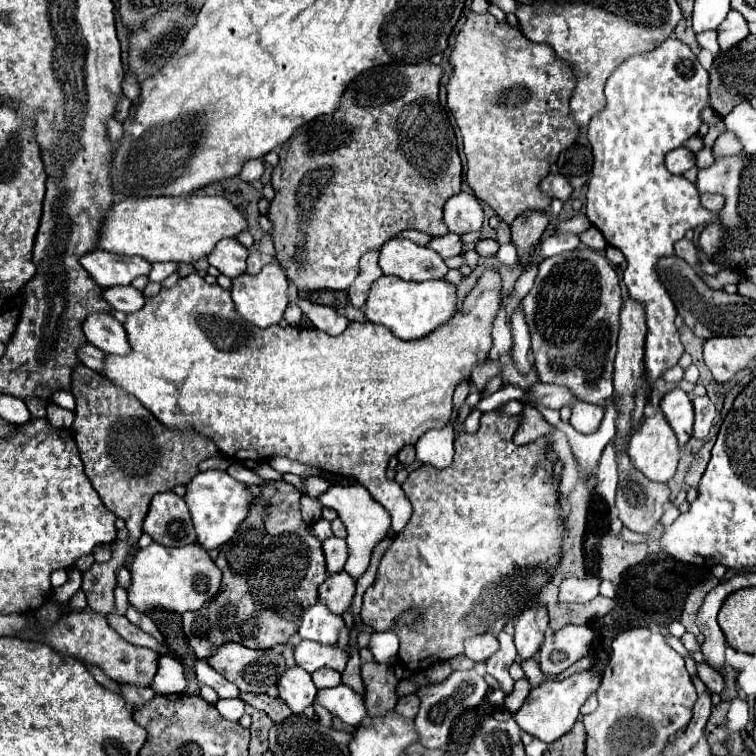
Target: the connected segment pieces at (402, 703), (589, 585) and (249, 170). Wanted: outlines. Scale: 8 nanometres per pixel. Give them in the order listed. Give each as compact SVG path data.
M405 695L395 705L395 713L399 713L405 719L415 719L417 711L419 711L419 699L417 699L417 695Z
M567 577L559 585L559 601L563 603L587 603L599 595L601 577Z
M251 159L251 161L245 161L243 163L243 167L241 167L241 173L239 173L239 177L243 179L243 181L255 181L255 179L259 179L263 175L263 161L261 159Z

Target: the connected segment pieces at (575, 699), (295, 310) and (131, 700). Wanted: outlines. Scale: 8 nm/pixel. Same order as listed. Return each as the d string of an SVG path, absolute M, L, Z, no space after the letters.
M591 669L573 673L571 677L567 677L563 681L543 681L539 687L531 689L531 693L525 699L525 703L515 713L515 721L525 733L541 739L543 743L553 743L561 735L571 731L573 723L577 721L579 709L585 705L585 701L593 693L597 693L599 683L601 683L601 677L595 671L591 671Z
M289 303L289 307L285 309L285 321L289 323L289 325L299 325L299 321L301 321L301 309L297 307L297 303Z
M123 685L121 695L127 701L129 709L143 707L143 705L151 703L151 699L155 699L155 691L151 691L149 687L137 687L137 685Z

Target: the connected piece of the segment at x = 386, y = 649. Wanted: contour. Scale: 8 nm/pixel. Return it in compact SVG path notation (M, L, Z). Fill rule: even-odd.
M391 631L373 633L371 639L369 639L369 649L371 649L371 653L373 653L373 657L375 657L377 663L393 665L395 663L395 655L399 651L399 639Z

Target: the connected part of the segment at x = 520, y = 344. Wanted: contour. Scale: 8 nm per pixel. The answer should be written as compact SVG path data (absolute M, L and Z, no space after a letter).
M515 311L511 315L511 335L513 335L513 351L511 351L513 365L521 375L527 375L533 369L533 363L529 361L529 349L531 349L529 329L521 311Z

